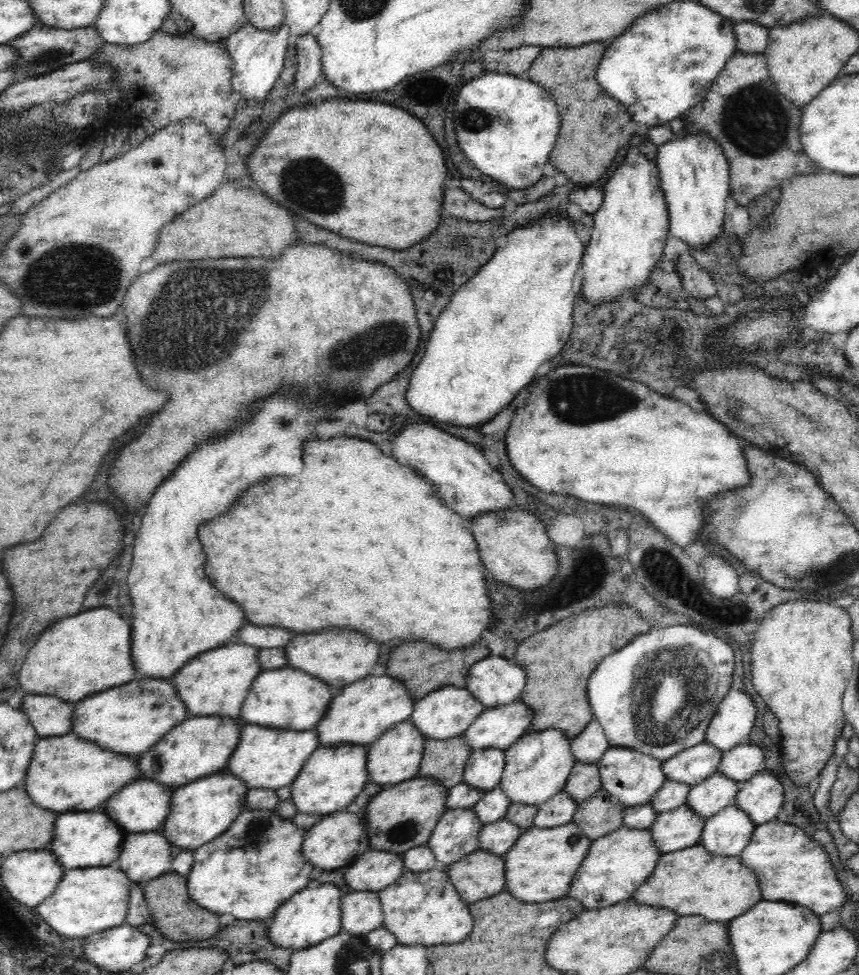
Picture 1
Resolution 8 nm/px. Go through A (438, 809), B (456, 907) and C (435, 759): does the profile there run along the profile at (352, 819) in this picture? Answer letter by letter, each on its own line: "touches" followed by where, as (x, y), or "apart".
A: touches (365, 830)
B: apart
C: apart

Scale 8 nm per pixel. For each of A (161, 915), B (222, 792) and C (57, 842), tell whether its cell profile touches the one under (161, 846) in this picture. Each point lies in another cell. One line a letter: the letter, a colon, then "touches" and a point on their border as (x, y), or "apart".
A: touches (156, 877)
B: touches (164, 838)
C: touches (121, 846)

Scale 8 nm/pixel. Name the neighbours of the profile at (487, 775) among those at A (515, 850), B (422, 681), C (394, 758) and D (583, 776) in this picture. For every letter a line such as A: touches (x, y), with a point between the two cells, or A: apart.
A: apart
B: apart
C: apart
D: apart

